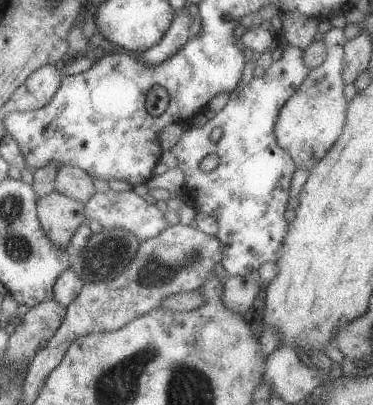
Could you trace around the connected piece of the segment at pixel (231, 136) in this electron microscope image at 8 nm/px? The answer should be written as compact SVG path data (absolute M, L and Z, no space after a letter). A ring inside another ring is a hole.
M287 45L262 77L252 78L239 92L231 91L229 101L217 113L208 114L203 126L191 126L183 131L169 149L177 160L177 167L183 171L182 197L197 212L217 221L215 237L221 243L220 263L227 277L245 276L264 263L275 263L285 239L289 223L283 215L296 166L277 145L274 124L280 108L296 93L310 71L303 63L301 51L301 48ZM214 127L222 132L215 143L209 139ZM211 153L217 155L219 163L213 171L205 173L199 169L199 163Z

